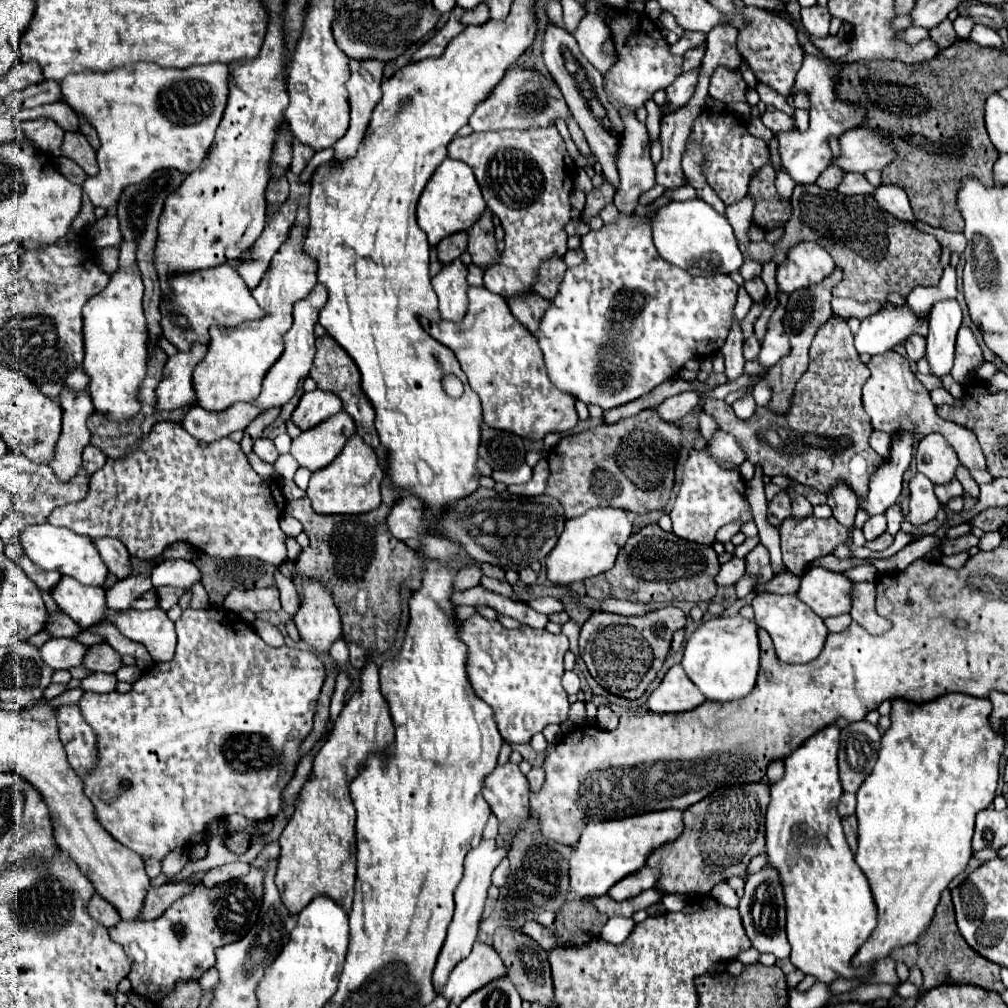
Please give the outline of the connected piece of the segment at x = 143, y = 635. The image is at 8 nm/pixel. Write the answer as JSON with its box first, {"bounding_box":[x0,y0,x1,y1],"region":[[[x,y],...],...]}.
{"bounding_box":[105,609,175,663],"region":[[[107,609],[105,621],[115,625],[127,639],[143,643],[155,663],[169,661],[175,653],[175,625],[163,609],[127,609],[127,613],[111,613],[111,609]]]}

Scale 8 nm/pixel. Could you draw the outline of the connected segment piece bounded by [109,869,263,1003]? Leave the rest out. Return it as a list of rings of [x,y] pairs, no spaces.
[[[251,869],[249,875],[231,879],[227,883],[209,889],[197,885],[193,893],[175,901],[155,921],[119,921],[109,935],[123,949],[137,943],[145,953],[141,963],[133,963],[127,979],[137,995],[159,1003],[167,993],[175,989],[179,981],[199,979],[207,969],[215,965],[215,949],[233,941],[239,941],[255,925],[263,903],[263,871]]]

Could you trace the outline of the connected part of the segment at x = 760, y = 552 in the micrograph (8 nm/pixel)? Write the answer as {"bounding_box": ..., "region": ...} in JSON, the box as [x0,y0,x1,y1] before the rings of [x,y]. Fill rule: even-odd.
{"bounding_box":[745,545,775,587],"region":[[[757,545],[753,551],[749,551],[745,557],[745,563],[747,563],[745,573],[757,577],[755,587],[769,583],[775,575],[771,569],[771,563],[769,563],[769,551],[763,545]]]}

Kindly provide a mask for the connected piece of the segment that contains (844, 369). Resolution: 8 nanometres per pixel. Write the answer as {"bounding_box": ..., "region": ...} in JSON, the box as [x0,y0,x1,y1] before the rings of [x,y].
{"bounding_box":[703,317,881,499],"region":[[[831,317],[817,331],[809,349],[809,359],[809,369],[797,381],[793,403],[787,415],[777,415],[767,407],[757,407],[751,419],[741,421],[735,417],[731,405],[719,399],[707,399],[703,411],[707,411],[707,415],[711,415],[717,421],[721,431],[735,435],[743,453],[747,453],[747,461],[759,465],[763,469],[763,475],[789,475],[793,481],[809,485],[821,493],[827,493],[835,483],[845,481],[855,489],[857,497],[863,499],[867,495],[867,481],[871,473],[881,465],[881,457],[869,445],[869,435],[873,429],[867,421],[867,413],[861,403],[861,389],[869,377],[869,367],[863,361],[859,361],[859,353],[853,345],[853,333],[849,325],[839,317]]]}

